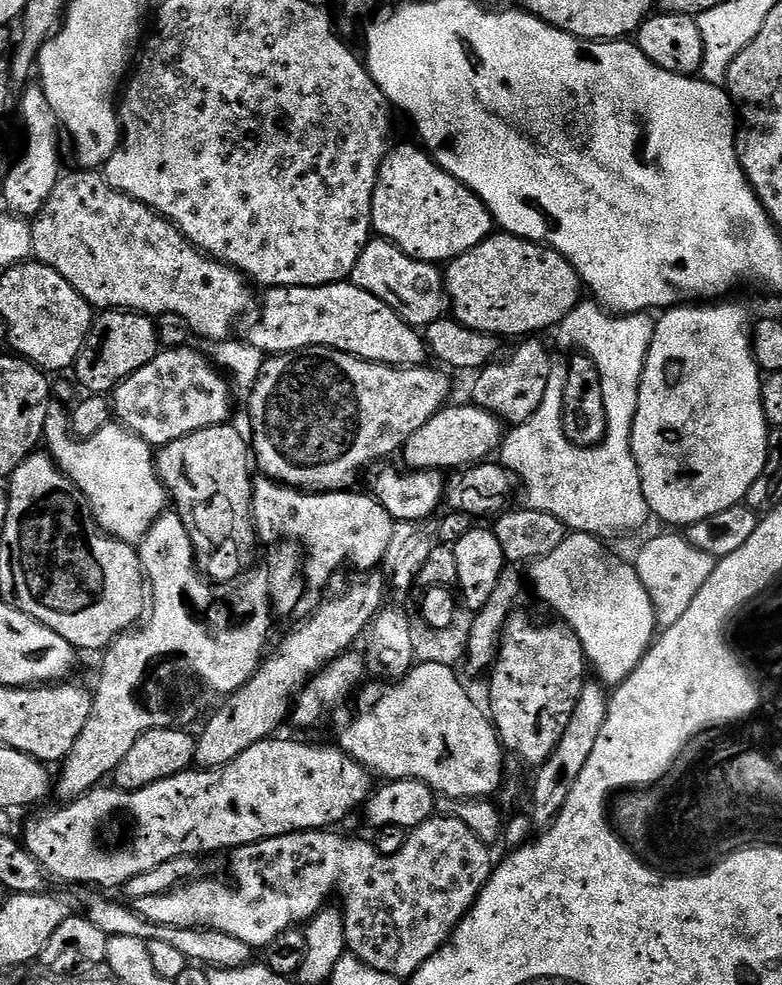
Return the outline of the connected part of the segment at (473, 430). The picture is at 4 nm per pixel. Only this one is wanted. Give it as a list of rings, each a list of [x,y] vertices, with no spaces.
[[[445,406],[440,409],[422,430],[415,432],[404,443],[402,457],[409,469],[412,470],[463,470],[471,465],[478,464],[489,459],[488,456],[497,451],[502,444],[502,422],[493,412],[485,408],[467,406],[468,408],[452,408]]]

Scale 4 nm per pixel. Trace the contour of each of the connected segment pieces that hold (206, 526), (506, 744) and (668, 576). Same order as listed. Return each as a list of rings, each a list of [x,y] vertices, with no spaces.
[[[231,423],[210,426],[186,438],[178,438],[155,453],[156,472],[164,484],[164,491],[176,505],[174,511],[190,534],[192,549],[196,551],[197,561],[204,562],[208,552],[220,548],[224,560],[248,560],[252,547],[258,544],[256,521],[252,519],[252,490],[254,487],[253,465],[250,463],[250,444]]]
[[[513,614],[508,617],[500,636],[499,651],[490,672],[490,699],[493,706],[491,721],[496,726],[501,745],[520,760],[540,766],[555,752],[562,741],[570,714],[578,702],[578,694],[584,689],[586,661],[584,651],[571,628],[563,623],[535,624],[528,616]]]
[[[687,535],[656,536],[648,540],[640,548],[634,559],[634,567],[642,586],[646,586],[646,594],[650,594],[650,602],[654,606],[657,625],[661,629],[674,626],[686,610],[690,610],[690,602],[694,602],[698,590],[714,574],[717,557],[702,554],[698,546],[690,546]]]

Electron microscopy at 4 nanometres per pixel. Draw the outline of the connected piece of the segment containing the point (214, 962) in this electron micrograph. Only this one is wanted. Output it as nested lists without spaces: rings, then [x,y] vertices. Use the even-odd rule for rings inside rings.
[[[88,890],[84,896],[83,915],[102,934],[107,936],[117,936],[118,938],[138,938],[139,940],[154,942],[166,942],[170,946],[175,946],[193,965],[203,966],[205,969],[214,968],[244,968],[247,964],[253,963],[254,950],[242,938],[234,938],[225,932],[219,932],[213,928],[179,928],[178,926],[158,926],[154,922],[146,922],[127,903],[119,904],[116,900],[111,900],[111,895],[101,894],[96,890]]]

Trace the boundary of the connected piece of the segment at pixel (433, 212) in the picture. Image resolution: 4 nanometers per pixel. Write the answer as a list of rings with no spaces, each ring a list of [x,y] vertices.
[[[413,144],[395,145],[384,159],[372,199],[372,227],[377,237],[395,244],[407,256],[439,265],[487,240],[493,235],[494,221],[487,206],[465,184],[439,168],[423,147]]]

